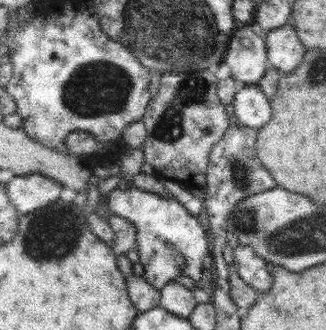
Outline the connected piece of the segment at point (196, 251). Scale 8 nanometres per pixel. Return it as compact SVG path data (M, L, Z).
M130 185L125 191L118 187L111 190L106 197L108 209L112 215L124 217L135 224L137 228L136 249L139 263L143 266L143 277L155 289L160 290L179 275L187 275L195 281L196 287L207 289L213 281L211 275L213 255L209 252L209 233L197 222L197 218L187 212L180 202L171 194L161 197L155 193Z

